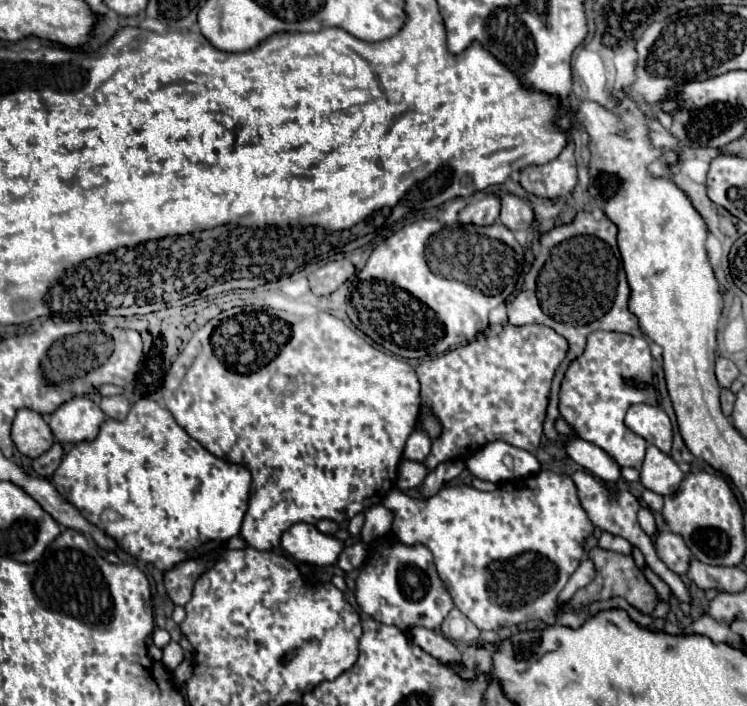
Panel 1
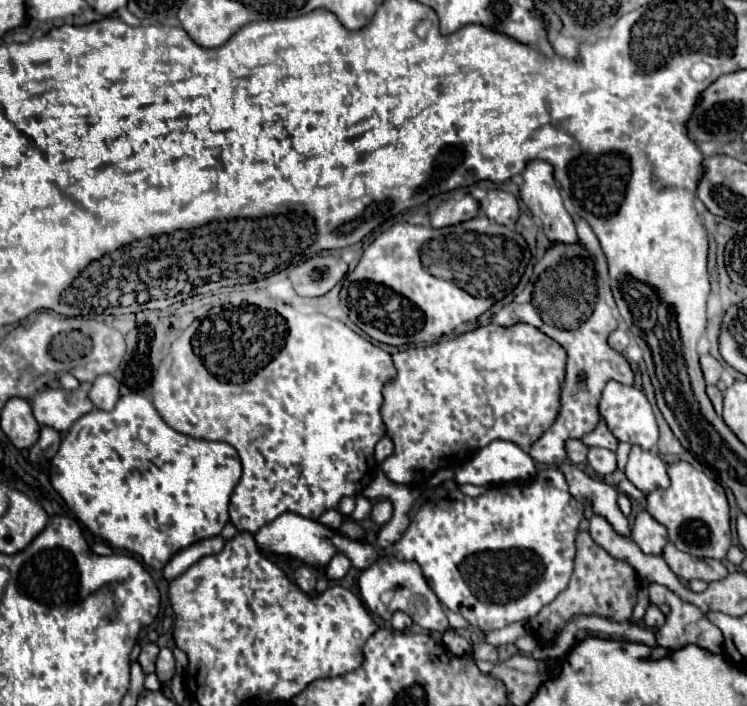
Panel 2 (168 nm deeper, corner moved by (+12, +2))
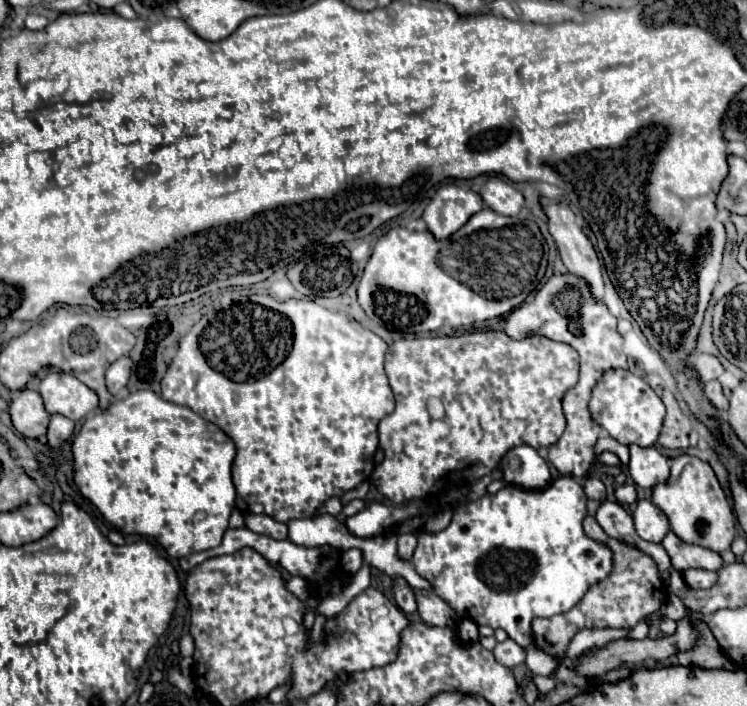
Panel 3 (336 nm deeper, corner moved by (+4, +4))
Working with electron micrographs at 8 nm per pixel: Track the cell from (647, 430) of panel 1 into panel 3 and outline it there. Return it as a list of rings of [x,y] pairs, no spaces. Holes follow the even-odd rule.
[[[608,369],[604,371],[600,383],[592,389],[588,411],[594,423],[598,423],[610,437],[614,437],[622,445],[640,445],[650,447],[656,443],[660,435],[660,427],[666,415],[662,399],[652,391],[652,387],[630,373],[628,369]]]

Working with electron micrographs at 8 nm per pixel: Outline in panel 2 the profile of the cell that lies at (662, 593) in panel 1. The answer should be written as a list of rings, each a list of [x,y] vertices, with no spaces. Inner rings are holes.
[[[650,605],[648,611],[646,611],[646,615],[644,615],[644,621],[646,621],[648,627],[658,629],[658,627],[664,625],[664,613],[656,605]]]

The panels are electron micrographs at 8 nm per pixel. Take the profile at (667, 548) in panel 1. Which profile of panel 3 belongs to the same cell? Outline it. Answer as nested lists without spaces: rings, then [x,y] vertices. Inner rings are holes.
[[[642,499],[642,501],[636,503],[636,509],[632,513],[632,519],[634,519],[636,533],[644,541],[660,543],[664,539],[664,535],[670,531],[668,517],[656,505],[652,505],[646,499]]]

